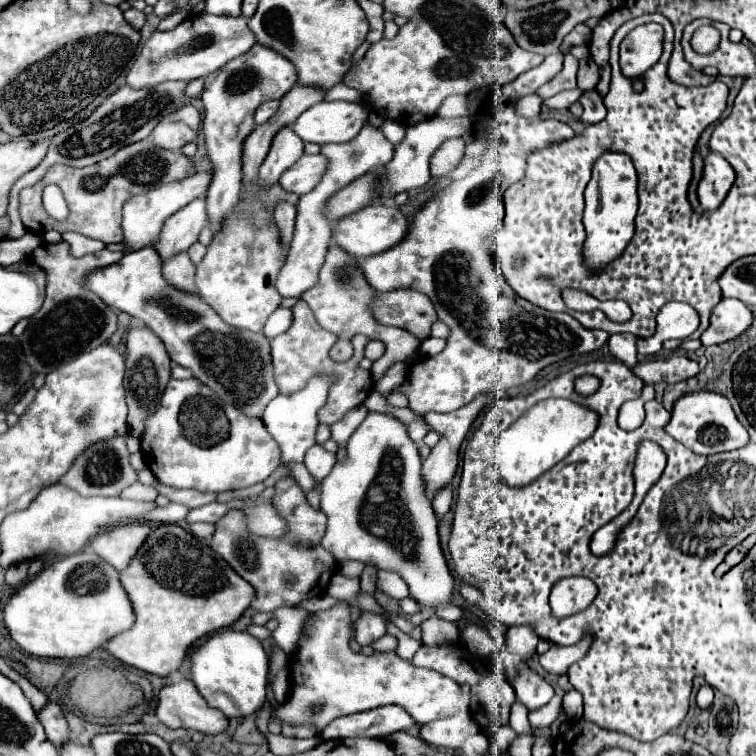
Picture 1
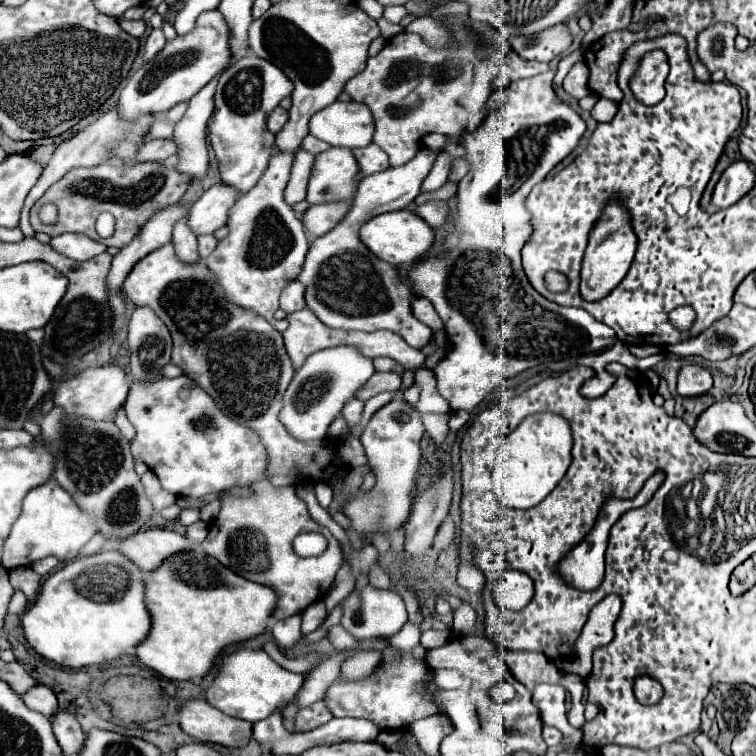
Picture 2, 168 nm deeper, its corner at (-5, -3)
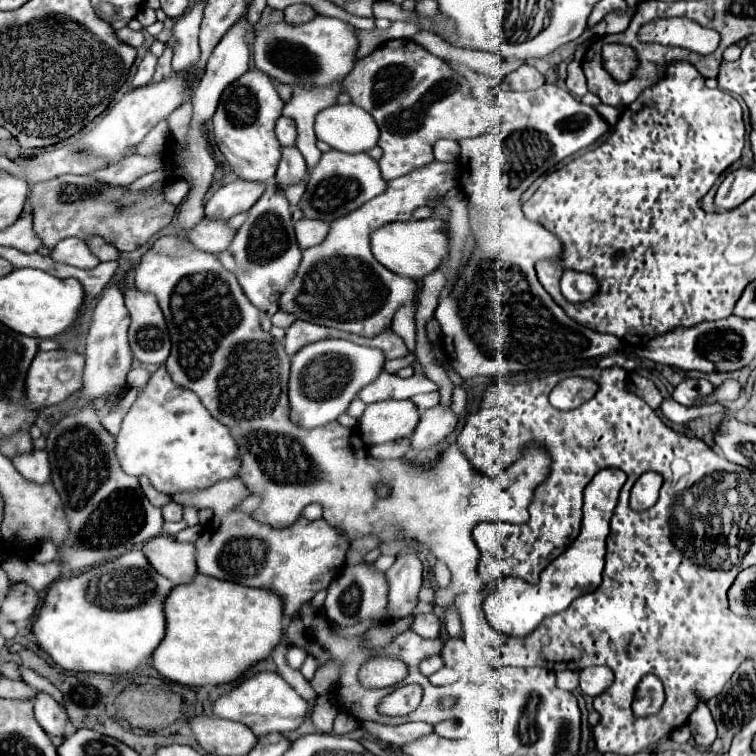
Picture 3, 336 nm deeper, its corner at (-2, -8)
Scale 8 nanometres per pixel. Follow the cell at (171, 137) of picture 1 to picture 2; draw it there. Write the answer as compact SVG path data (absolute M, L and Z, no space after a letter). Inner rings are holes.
M166 138L166 140L148 140L142 144L142 148L138 150L136 154L136 162L160 162L172 154L176 154L176 142L172 138Z

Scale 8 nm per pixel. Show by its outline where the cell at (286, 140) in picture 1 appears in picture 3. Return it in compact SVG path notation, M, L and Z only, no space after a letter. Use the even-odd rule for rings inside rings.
M269 183L263 197L249 209L249 217L239 227L233 243L217 255L223 267L237 275L249 301L265 315L277 311L277 299L301 263L301 249L295 241L289 209L289 201L279 193L275 183Z

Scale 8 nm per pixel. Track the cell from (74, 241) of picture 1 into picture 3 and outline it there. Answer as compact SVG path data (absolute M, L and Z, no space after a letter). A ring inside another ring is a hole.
M67 237L57 243L57 247L51 249L51 255L55 261L73 265L73 267L97 267L99 259L89 251L83 239L79 237Z

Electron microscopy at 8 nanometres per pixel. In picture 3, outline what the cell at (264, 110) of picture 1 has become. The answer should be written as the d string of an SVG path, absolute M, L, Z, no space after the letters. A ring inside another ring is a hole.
M279 117L277 119L277 125L275 125L275 133L277 133L277 139L283 147L295 147L295 141L297 141L297 127L295 127L295 121L289 119L289 117Z

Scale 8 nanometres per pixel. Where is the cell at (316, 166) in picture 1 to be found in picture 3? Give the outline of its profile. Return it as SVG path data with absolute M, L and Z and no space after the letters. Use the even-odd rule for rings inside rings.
M327 151L321 155L321 161L311 169L307 189L299 201L299 209L307 219L321 219L321 221L335 221L355 209L359 209L369 199L381 195L387 189L387 181L381 175L379 163L369 157L367 153L341 153L341 151Z

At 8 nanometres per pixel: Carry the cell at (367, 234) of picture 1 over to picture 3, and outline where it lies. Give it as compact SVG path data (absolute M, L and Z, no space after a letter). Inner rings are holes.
M425 219L425 221L397 221L389 223L383 229L377 229L371 235L371 249L375 259L385 265L389 271L409 279L423 279L425 275L437 271L441 263L449 257L449 231L447 223L441 219Z

